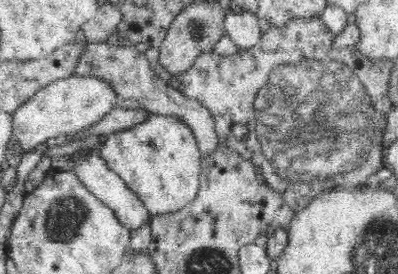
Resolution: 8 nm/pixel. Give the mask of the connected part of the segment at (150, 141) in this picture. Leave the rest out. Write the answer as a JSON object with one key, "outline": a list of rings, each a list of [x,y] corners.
{"outline":[[[149,113],[144,122],[107,135],[107,141],[100,150],[102,157],[108,161],[108,167],[126,182],[142,201],[147,213],[152,216],[180,211],[197,196],[200,187],[201,159],[204,156],[197,146],[193,130],[175,114]]]}

